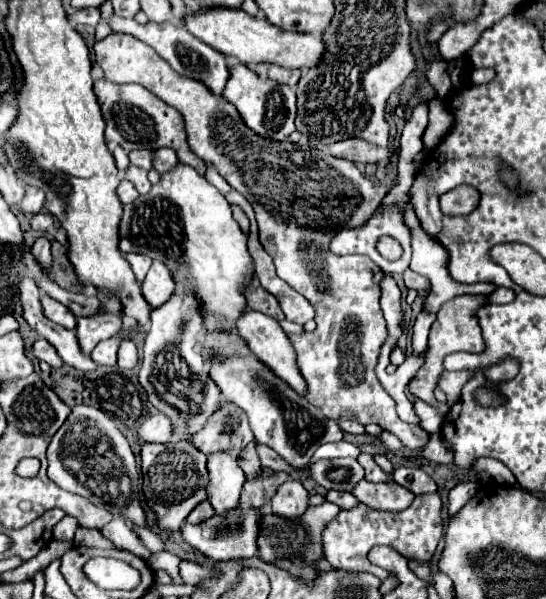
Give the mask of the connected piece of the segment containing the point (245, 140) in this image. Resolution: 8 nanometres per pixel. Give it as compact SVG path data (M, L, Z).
M110 34L108 38L94 44L94 60L102 68L106 80L116 84L140 84L148 88L152 94L156 94L160 100L176 108L186 122L186 140L190 150L200 156L202 160L210 162L222 178L238 190L254 208L258 228L260 228L260 242L264 250L274 258L278 276L288 282L292 288L296 288L312 306L316 306L316 330L303 334L291 334L288 336L292 346L298 354L298 368L308 382L308 394L306 400L314 406L318 406L326 418L332 418L334 422L340 420L340 414L348 412L356 422L360 424L378 424L382 430L396 434L402 444L410 450L420 450L426 440L428 432L420 426L406 424L396 414L396 402L386 394L382 384L378 382L374 374L374 366L380 354L380 346L386 340L386 320L382 316L380 308L380 280L382 270L368 258L368 256L334 256L328 250L330 240L336 232L342 228L356 228L364 226L384 194L390 190L390 186L380 186L370 182L352 162L344 158L336 158L324 150L310 148L310 146L284 146L284 142L272 142L266 138L260 138L252 130L244 126L240 120L236 108L228 104L222 96L214 96L202 82L184 78L176 74L164 58L160 58L150 46L140 42L138 38L132 38L130 34Z

